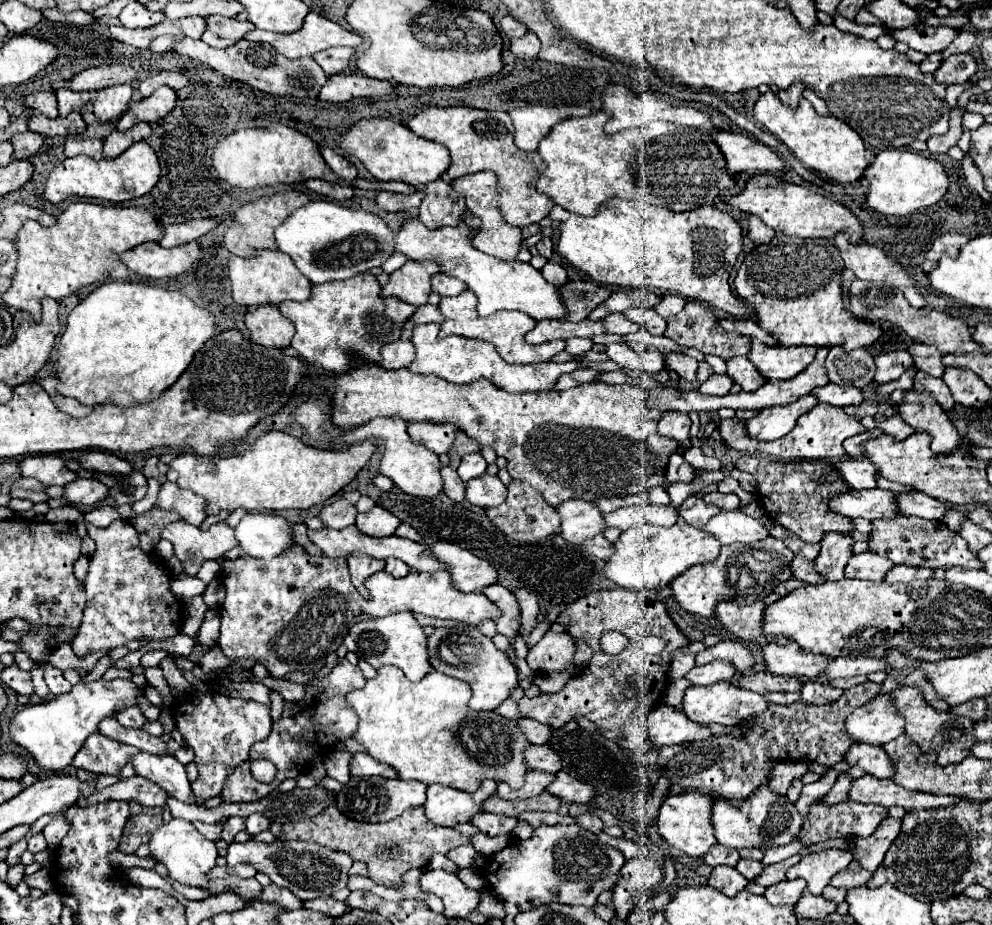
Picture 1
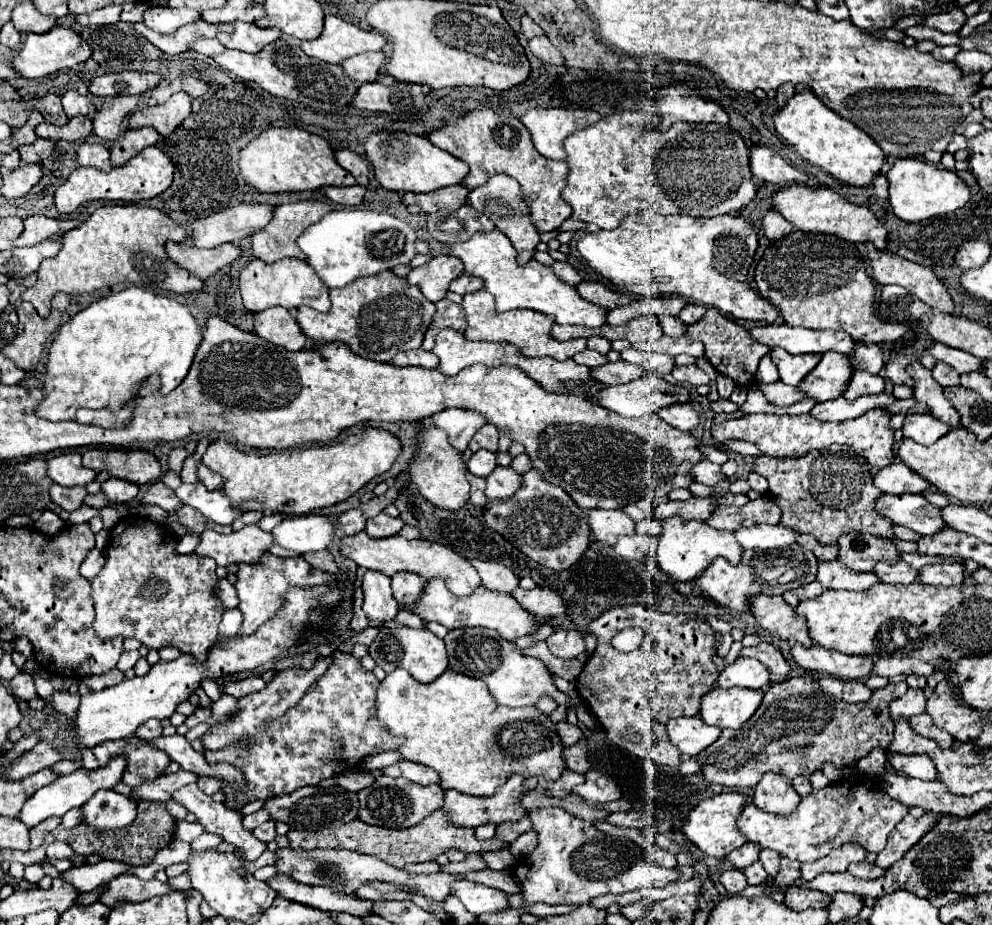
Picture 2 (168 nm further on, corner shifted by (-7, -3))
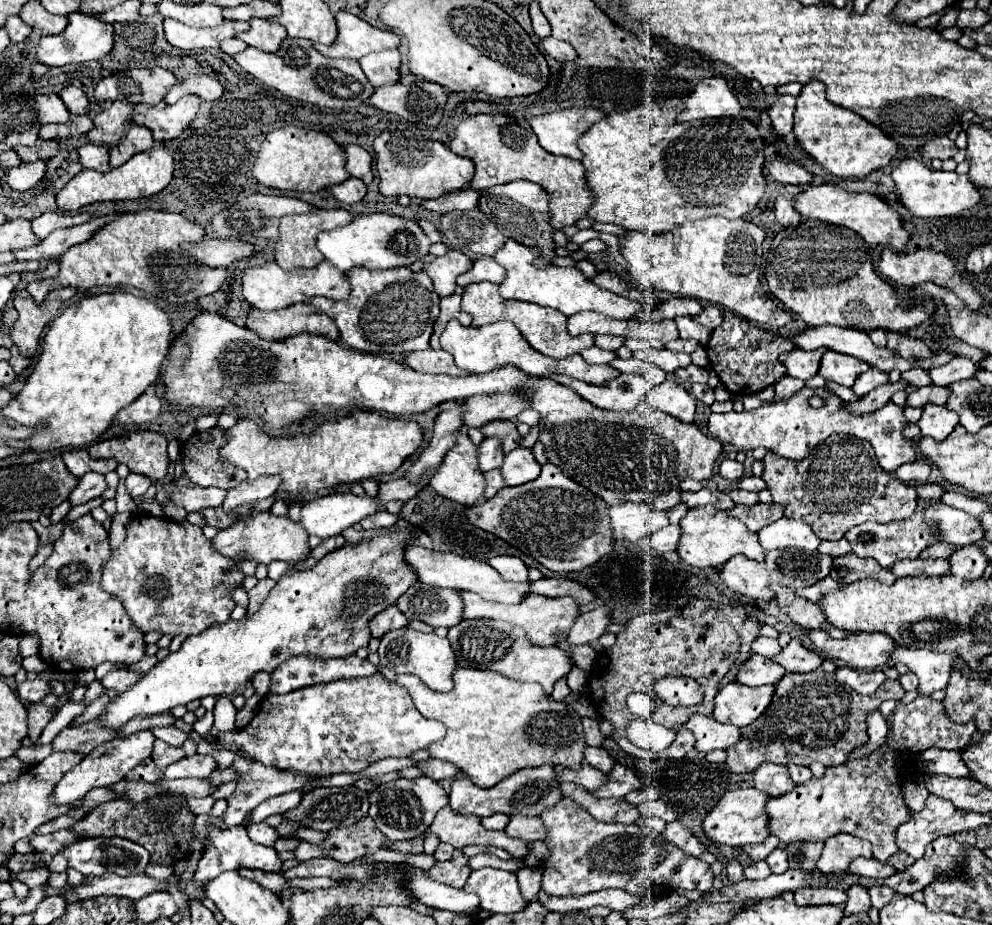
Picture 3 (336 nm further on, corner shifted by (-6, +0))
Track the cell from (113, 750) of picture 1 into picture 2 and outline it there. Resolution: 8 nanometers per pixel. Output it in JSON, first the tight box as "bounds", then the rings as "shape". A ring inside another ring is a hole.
{"bounds":[93,735,171,787],"shape":[[[131,735],[117,741],[103,741],[99,747],[93,747],[93,753],[99,761],[99,765],[105,765],[111,757],[125,753],[127,755],[127,769],[123,775],[123,783],[137,787],[145,781],[157,779],[163,775],[163,771],[169,767],[171,759],[165,751],[151,747],[147,741]]]}

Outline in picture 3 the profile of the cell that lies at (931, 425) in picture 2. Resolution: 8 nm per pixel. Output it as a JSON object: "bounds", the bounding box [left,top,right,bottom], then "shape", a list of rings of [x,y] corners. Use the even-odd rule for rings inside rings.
{"bounds":[916,406,958,440],"shape":[[[926,406],[916,424],[918,424],[922,436],[932,436],[934,440],[944,440],[958,424],[958,416],[954,416],[954,412],[950,412],[944,406]]]}

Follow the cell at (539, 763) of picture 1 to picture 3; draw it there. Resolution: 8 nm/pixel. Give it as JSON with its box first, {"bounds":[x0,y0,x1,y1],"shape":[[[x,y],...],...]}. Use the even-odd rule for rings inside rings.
{"bounds":[584,746,616,772],"shape":[[[586,746],[584,762],[590,764],[590,766],[594,766],[594,768],[598,768],[598,770],[602,770],[602,772],[610,772],[612,766],[616,764],[612,760],[612,756],[604,748],[590,748],[590,746]]]}

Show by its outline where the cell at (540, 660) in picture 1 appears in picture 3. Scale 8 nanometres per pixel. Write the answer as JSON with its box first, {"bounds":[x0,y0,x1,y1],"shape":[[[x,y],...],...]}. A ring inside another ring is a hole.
{"bounds":[566,608,610,646],"shape":[[[596,608],[592,612],[580,614],[574,626],[568,632],[566,642],[570,646],[580,646],[580,644],[590,644],[596,638],[600,638],[610,624],[610,612],[606,608]]]}

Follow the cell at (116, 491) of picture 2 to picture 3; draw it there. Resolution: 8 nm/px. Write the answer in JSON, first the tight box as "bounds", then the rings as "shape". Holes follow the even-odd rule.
{"bounds":[124,472,152,498],"shape":[[[130,472],[130,474],[124,478],[124,484],[126,484],[128,494],[130,494],[132,498],[138,498],[138,496],[142,496],[142,494],[150,488],[152,480],[150,480],[148,476],[142,476],[142,474],[132,474],[132,472]]]}

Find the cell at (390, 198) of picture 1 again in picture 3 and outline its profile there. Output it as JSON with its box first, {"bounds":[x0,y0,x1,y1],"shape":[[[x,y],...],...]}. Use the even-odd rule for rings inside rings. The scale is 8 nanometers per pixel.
{"bounds":[422,188,478,214],"shape":[[[462,188],[458,192],[446,192],[446,196],[434,200],[422,200],[422,206],[438,214],[446,214],[454,210],[472,210],[476,208],[476,202],[478,202],[478,192],[472,188]]]}

